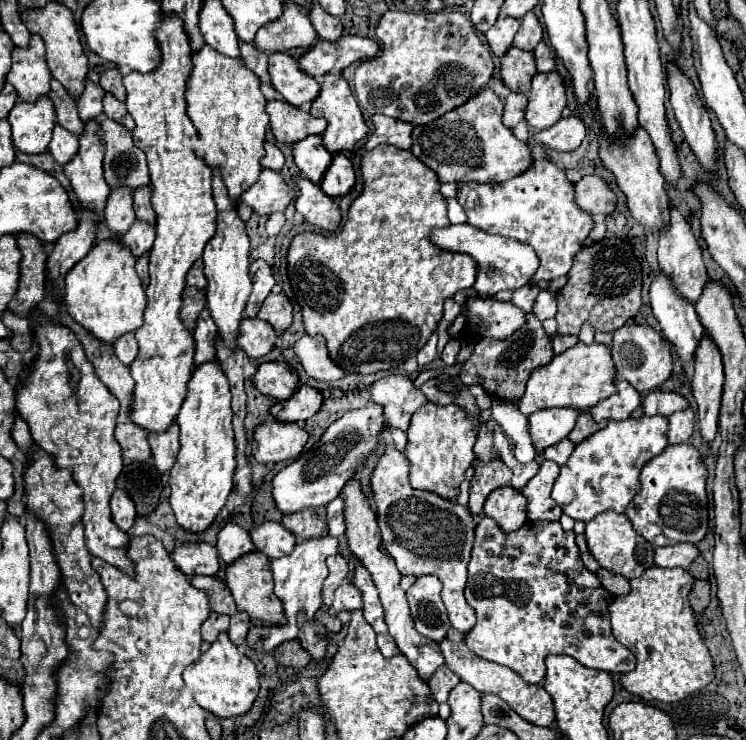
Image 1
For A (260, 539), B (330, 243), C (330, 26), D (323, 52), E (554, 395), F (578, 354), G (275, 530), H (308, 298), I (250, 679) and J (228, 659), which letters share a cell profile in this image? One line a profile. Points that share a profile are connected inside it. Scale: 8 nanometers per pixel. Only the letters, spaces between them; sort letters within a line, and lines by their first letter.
A G
B H
C
D
E F
I J

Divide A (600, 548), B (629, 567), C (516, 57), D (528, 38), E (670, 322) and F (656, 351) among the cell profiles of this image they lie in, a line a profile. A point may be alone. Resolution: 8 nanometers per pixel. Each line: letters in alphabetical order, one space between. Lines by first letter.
A B
C
D
E
F

